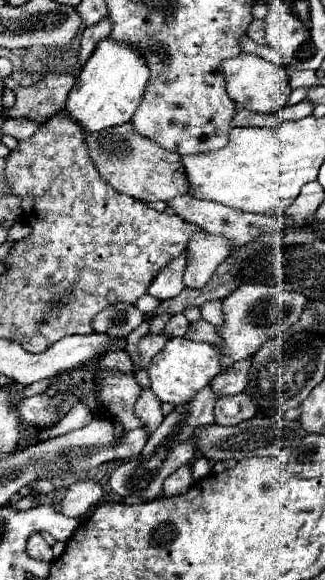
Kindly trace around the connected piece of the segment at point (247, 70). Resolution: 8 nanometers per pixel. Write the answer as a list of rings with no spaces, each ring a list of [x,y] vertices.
[[[238,54],[234,58],[228,58],[222,62],[222,72],[224,72],[224,78],[226,78],[226,90],[228,90],[228,96],[242,108],[246,110],[252,110],[252,112],[258,112],[258,114],[268,114],[268,112],[278,112],[280,108],[286,106],[288,98],[290,98],[290,84],[288,84],[288,74],[256,56],[256,54]]]

